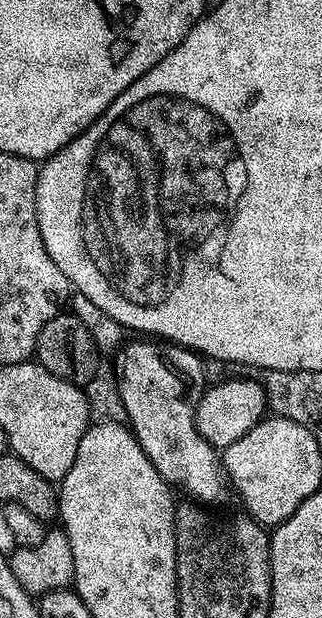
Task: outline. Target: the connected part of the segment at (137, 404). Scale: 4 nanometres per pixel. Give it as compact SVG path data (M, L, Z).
M135 339L115 357L115 387L127 412L126 424L141 443L149 463L172 490L188 493L199 503L223 497L225 470L220 454L203 438L195 422L195 409L203 397L200 354L162 339Z

